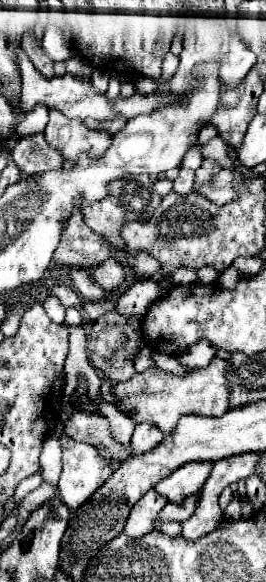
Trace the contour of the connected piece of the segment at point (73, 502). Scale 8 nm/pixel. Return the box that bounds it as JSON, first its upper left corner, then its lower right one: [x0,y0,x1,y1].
[51,421,113,511]

